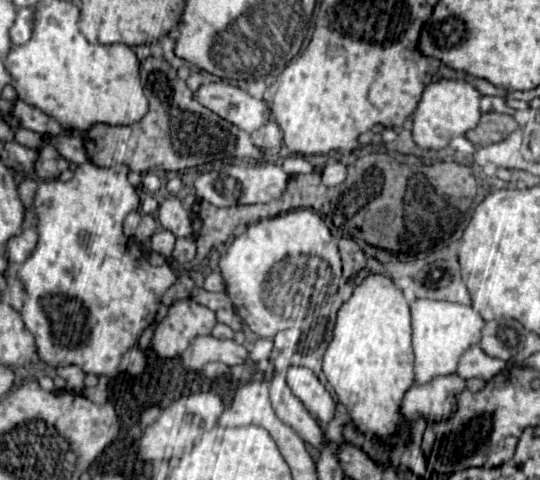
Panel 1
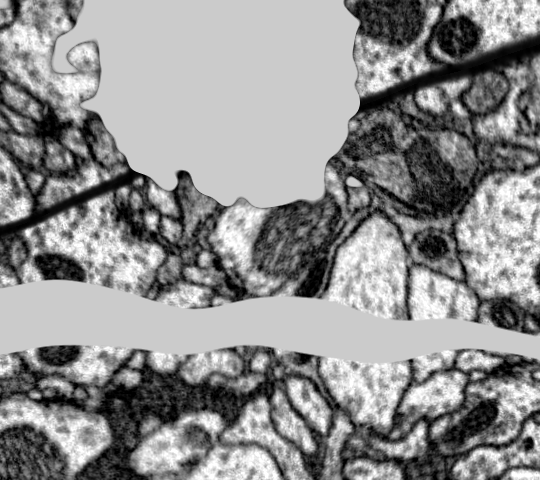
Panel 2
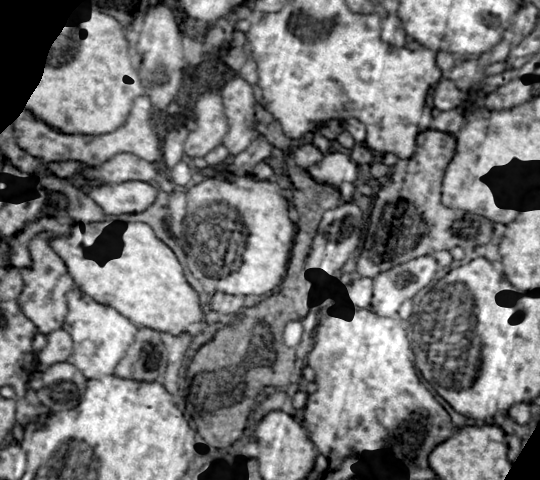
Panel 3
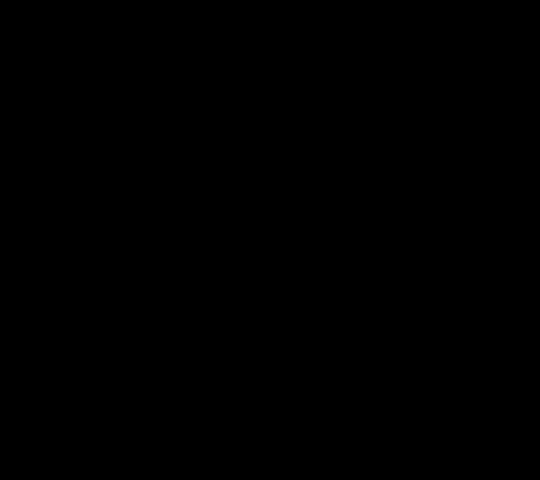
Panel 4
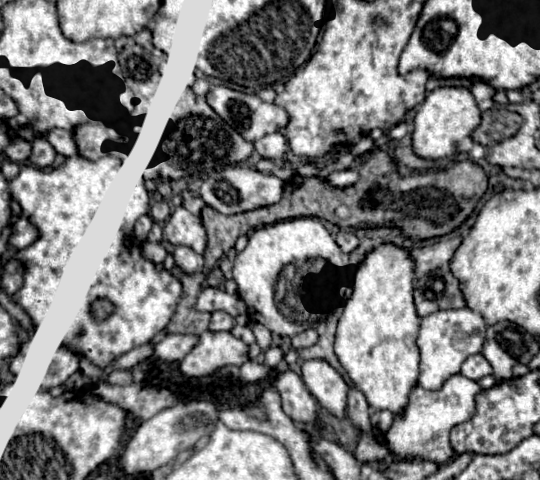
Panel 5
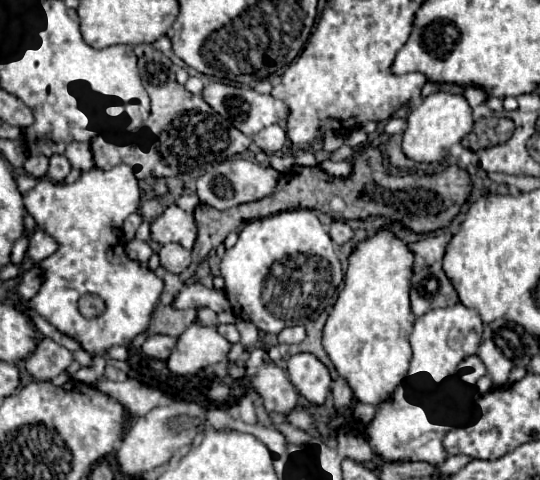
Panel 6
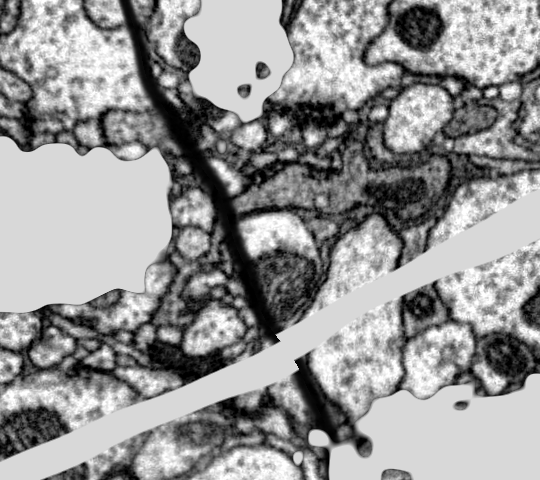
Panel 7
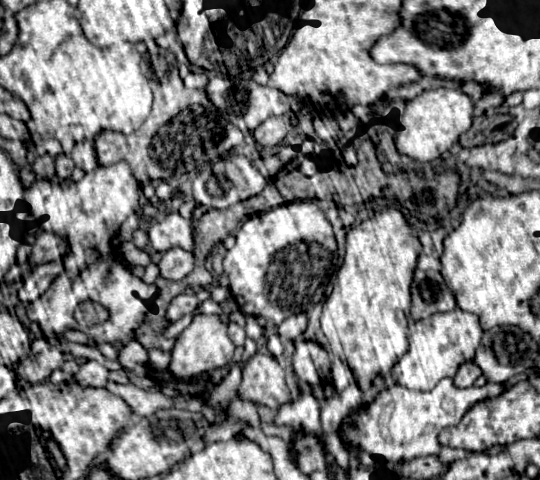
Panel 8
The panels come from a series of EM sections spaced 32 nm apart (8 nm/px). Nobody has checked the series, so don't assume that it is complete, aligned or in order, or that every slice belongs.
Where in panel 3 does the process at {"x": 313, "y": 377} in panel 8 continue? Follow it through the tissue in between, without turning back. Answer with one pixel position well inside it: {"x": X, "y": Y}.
{"x": 131, "y": 198}

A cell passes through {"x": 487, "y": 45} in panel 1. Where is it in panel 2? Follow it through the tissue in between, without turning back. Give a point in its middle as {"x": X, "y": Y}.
{"x": 497, "y": 33}

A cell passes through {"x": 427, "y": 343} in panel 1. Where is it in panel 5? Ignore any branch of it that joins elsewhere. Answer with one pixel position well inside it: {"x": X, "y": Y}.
{"x": 445, "y": 341}

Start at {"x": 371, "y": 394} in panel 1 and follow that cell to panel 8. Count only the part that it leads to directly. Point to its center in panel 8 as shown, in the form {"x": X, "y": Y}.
{"x": 366, "y": 319}

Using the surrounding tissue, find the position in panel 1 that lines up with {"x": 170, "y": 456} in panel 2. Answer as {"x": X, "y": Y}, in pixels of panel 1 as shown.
{"x": 168, "y": 441}

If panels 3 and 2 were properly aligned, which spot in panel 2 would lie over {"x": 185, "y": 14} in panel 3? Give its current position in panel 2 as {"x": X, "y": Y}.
{"x": 116, "y": 442}

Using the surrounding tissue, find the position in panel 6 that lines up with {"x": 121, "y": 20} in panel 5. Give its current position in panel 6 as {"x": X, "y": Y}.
{"x": 142, "y": 27}

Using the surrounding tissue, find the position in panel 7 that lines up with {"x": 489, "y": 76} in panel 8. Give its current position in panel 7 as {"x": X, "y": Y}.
{"x": 461, "y": 72}

